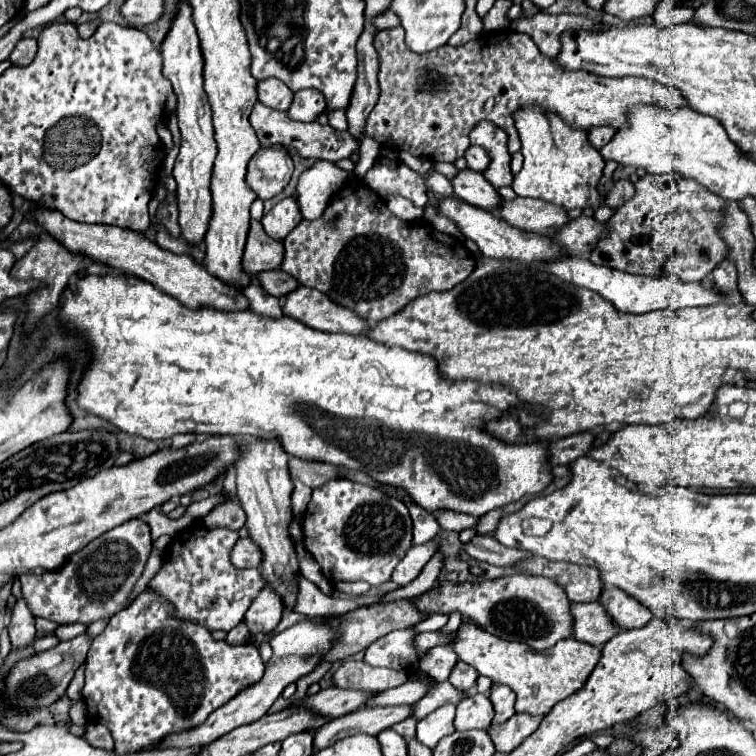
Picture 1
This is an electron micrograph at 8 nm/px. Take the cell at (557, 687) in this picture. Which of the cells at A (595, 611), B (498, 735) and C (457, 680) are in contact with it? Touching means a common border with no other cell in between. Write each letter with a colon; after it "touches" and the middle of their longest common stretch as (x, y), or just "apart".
A: touches (583, 641)
B: touches (530, 713)
C: touches (471, 665)

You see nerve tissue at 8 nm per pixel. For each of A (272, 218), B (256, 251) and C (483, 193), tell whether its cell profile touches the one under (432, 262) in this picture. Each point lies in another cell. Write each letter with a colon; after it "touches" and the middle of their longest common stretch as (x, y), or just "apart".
A: touches (292, 230)
B: touches (284, 253)
C: apart

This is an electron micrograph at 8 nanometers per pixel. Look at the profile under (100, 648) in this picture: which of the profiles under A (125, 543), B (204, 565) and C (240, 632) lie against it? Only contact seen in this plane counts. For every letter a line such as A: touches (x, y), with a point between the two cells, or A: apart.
A: touches (118, 611)
B: touches (173, 611)
C: touches (235, 645)

